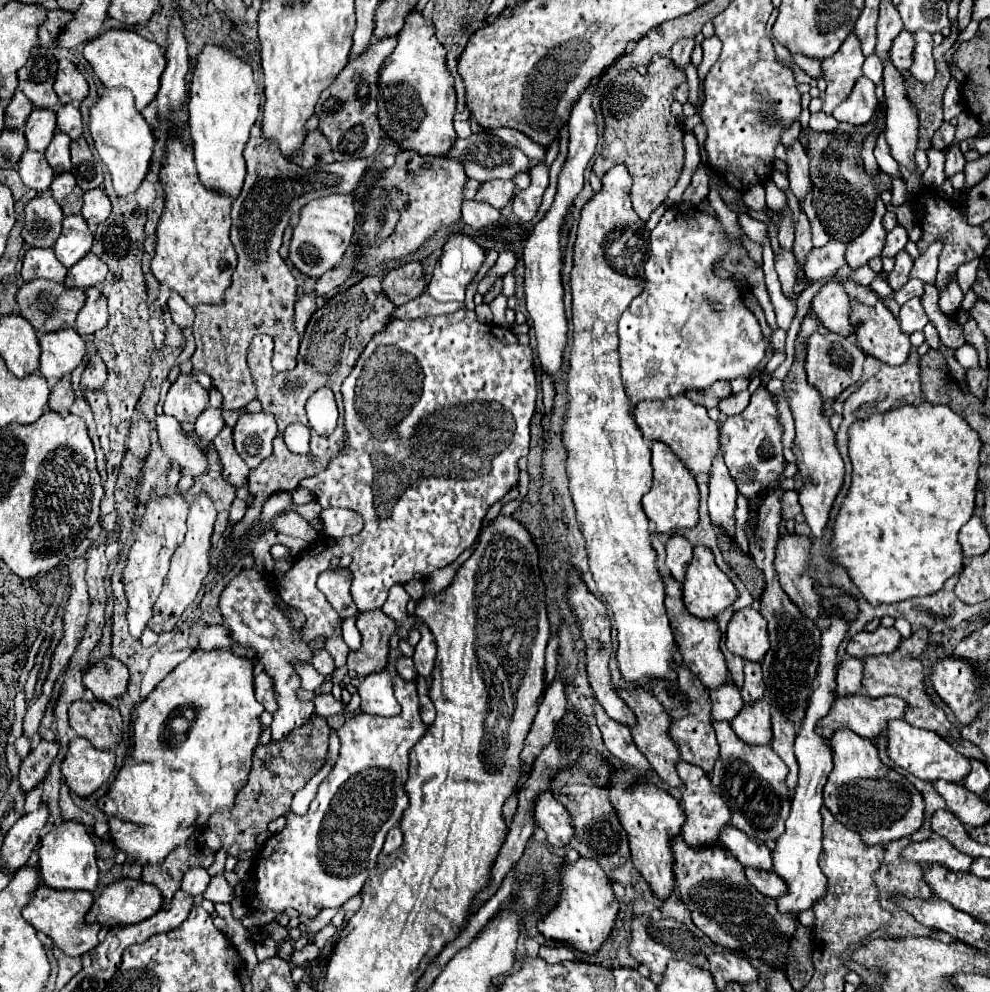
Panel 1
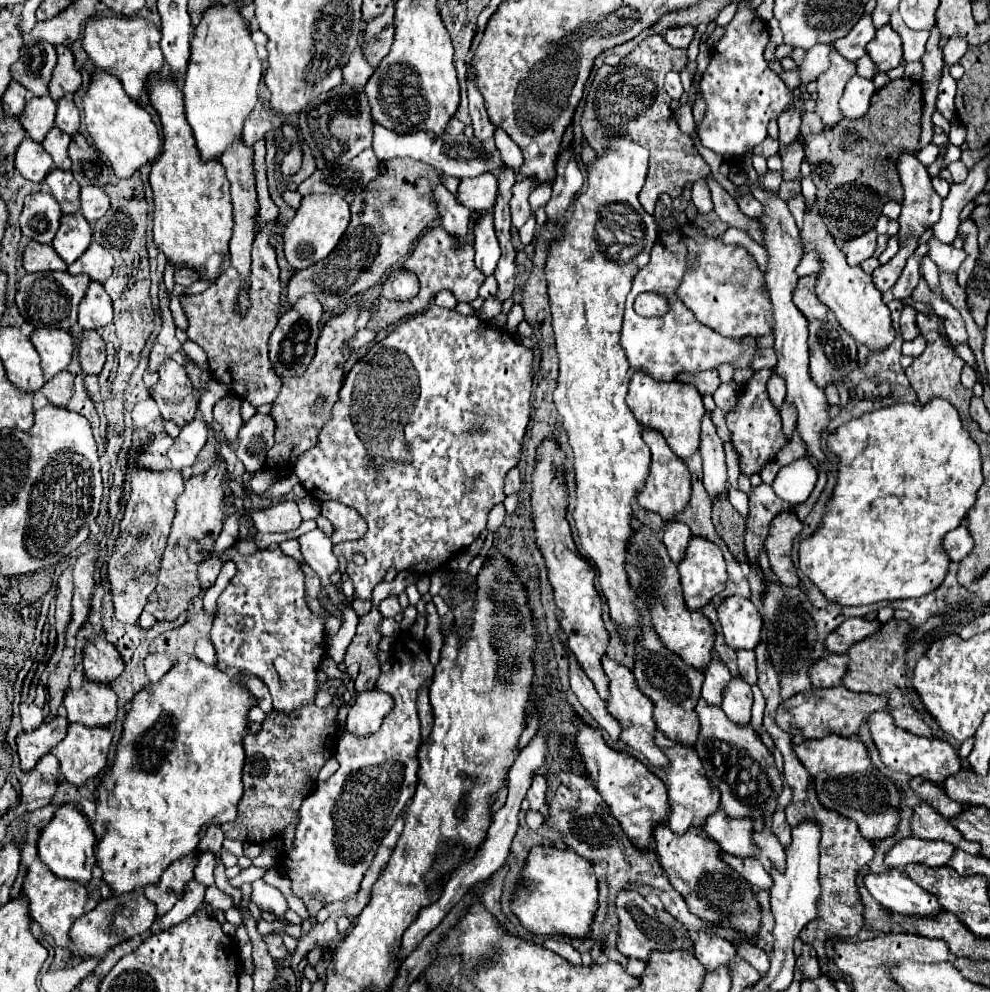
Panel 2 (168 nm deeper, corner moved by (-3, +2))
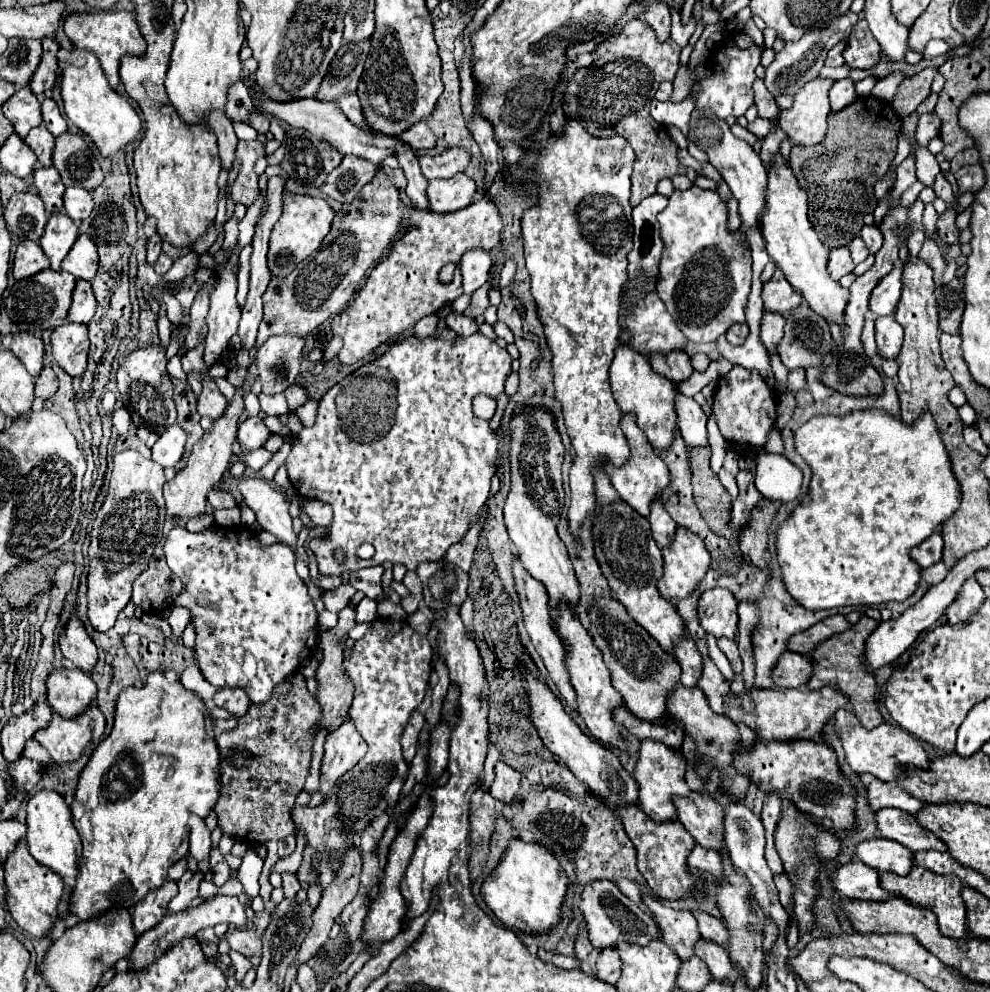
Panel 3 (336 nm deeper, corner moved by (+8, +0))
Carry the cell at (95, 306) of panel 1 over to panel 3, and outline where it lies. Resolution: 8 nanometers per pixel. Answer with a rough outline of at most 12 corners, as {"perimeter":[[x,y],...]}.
{"perimeter":[[78,279],[66,319],[86,325],[96,299],[88,281]]}

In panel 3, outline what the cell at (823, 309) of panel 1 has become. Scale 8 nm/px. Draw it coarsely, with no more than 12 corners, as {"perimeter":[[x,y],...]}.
{"perimeter":[[776,269],[764,283],[766,311],[784,315],[802,297]]}

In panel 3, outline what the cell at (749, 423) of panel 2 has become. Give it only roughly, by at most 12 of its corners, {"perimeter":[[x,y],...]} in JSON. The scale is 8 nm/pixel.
{"perimeter":[[740,365],[718,379],[712,413],[726,441],[762,449],[776,391]]}

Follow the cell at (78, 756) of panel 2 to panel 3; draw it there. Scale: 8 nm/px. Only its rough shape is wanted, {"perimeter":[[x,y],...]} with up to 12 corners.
{"perimeter":[[92,705],[72,719],[54,713],[34,739],[56,763],[70,763],[102,729]]}

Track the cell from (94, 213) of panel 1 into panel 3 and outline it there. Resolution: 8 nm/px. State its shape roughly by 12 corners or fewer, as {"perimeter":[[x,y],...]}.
{"perimeter":[[66,187],[64,209],[76,223],[94,207],[86,189]]}

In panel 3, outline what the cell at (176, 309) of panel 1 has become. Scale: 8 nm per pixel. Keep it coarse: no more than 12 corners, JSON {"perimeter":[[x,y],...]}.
{"perimeter":[[158,233],[148,239],[148,263],[154,265],[160,249],[160,235]]}

